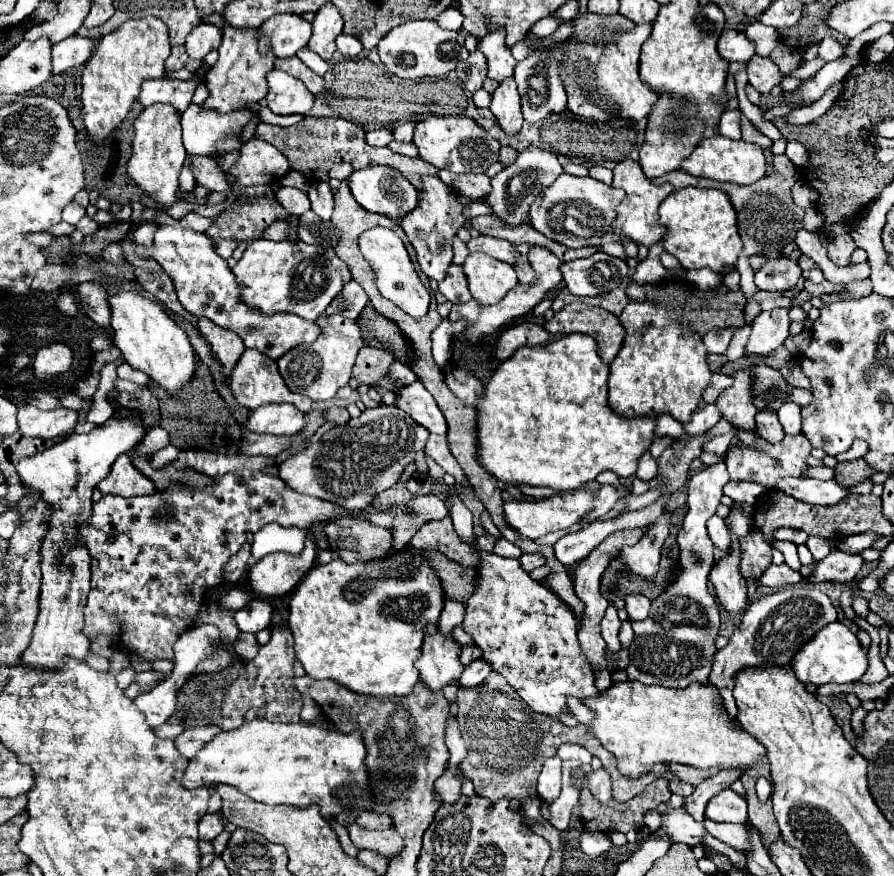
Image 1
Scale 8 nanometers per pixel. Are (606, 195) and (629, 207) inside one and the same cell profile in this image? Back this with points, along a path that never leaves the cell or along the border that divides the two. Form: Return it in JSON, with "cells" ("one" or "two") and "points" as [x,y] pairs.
{"cells":"two","points":[[611,184],[613,187],[621,188],[626,193],[623,201],[615,207],[616,219],[612,226],[613,231],[624,239]]}

